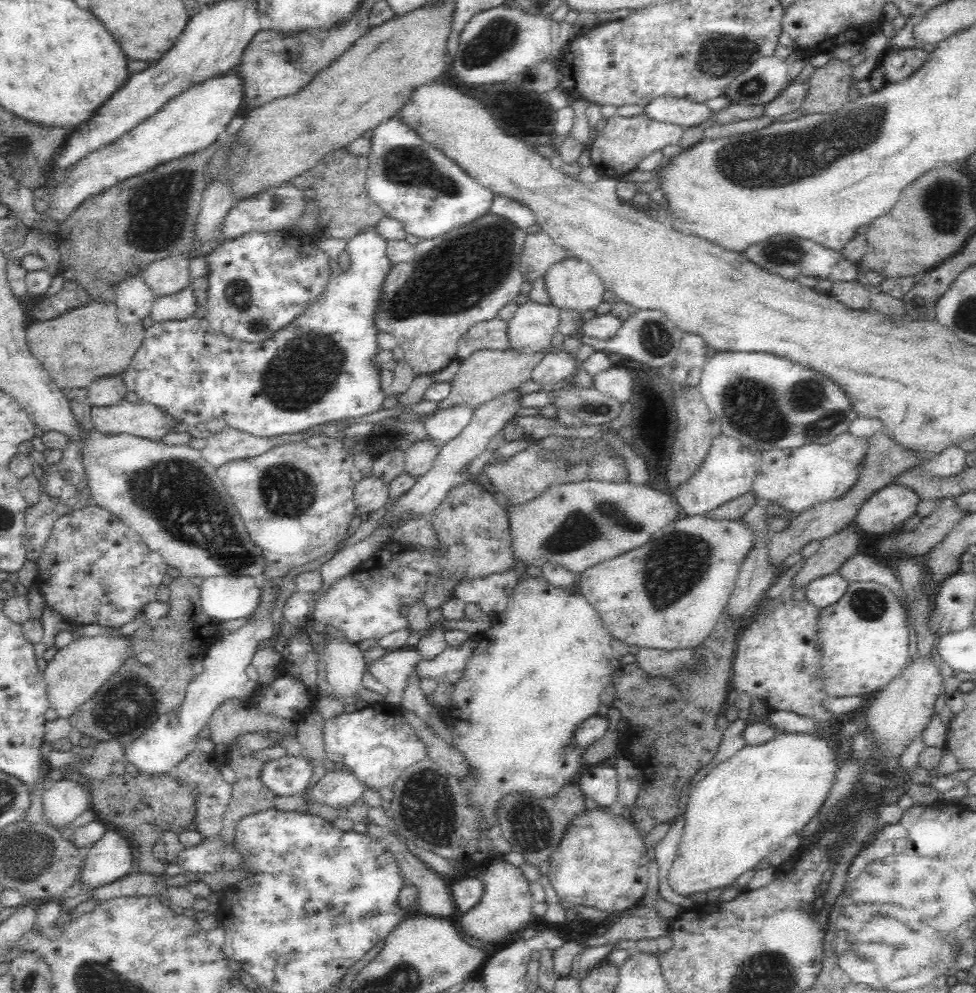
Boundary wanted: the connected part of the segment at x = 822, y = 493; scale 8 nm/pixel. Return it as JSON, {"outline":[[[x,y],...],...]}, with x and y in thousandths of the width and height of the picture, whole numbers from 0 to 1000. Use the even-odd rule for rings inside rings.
{"outline":[[[871,432],[847,446],[826,446],[814,451],[791,452],[780,456],[780,468],[772,485],[773,496],[782,507],[793,506],[805,515],[818,518],[837,507],[865,501],[882,483],[889,440],[875,438]]]}

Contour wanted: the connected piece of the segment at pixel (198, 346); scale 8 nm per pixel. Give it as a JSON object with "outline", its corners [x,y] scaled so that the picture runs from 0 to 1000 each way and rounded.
{"outline":[[[382,231],[363,238],[356,242],[355,254],[359,257],[359,268],[348,279],[338,275],[336,285],[331,288],[331,294],[320,301],[310,313],[303,317],[293,328],[285,332],[280,340],[275,342],[255,345],[244,343],[240,340],[231,338],[215,329],[214,324],[208,320],[201,320],[201,317],[193,317],[188,321],[168,321],[167,323],[158,323],[154,330],[150,332],[150,339],[145,343],[145,348],[139,352],[133,369],[124,377],[130,394],[136,394],[141,401],[156,405],[158,408],[168,410],[170,414],[186,422],[186,425],[193,429],[201,429],[204,426],[210,426],[213,422],[219,420],[226,422],[230,427],[238,429],[244,433],[252,434],[260,439],[285,439],[286,437],[309,435],[320,429],[328,429],[335,425],[344,425],[344,423],[355,423],[355,421],[369,421],[375,417],[381,417],[391,411],[393,403],[398,401],[399,393],[391,391],[391,369],[385,364],[385,356],[389,354],[387,347],[387,330],[385,324],[385,314],[387,306],[391,300],[391,290],[393,290],[393,280],[398,278],[401,272],[401,265],[395,257],[395,242],[391,241]]]}

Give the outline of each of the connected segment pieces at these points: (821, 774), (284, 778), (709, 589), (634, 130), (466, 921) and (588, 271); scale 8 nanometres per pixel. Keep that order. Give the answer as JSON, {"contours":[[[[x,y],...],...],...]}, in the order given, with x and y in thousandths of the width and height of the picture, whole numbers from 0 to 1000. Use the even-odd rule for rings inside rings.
{"contours":[[[[803,738],[793,743],[793,746],[785,747],[780,751],[763,750],[759,755],[756,755],[748,763],[734,769],[719,785],[715,787],[707,794],[706,803],[704,805],[703,820],[701,820],[701,832],[699,833],[699,840],[693,853],[693,860],[686,874],[683,878],[683,889],[686,891],[689,898],[696,900],[697,904],[705,904],[709,900],[717,900],[717,898],[725,898],[725,896],[736,896],[736,894],[744,894],[750,888],[754,888],[756,882],[760,882],[764,876],[775,874],[777,868],[785,866],[791,861],[801,848],[811,840],[818,840],[830,826],[840,818],[843,811],[848,804],[851,792],[856,787],[856,779],[858,777],[857,759],[849,748],[840,742],[815,738]]],[[[291,761],[273,767],[268,775],[268,787],[283,802],[307,800],[320,783],[320,766],[311,761]]],[[[696,520],[671,534],[658,550],[615,566],[592,579],[594,597],[615,618],[623,638],[658,653],[693,655],[714,652],[735,629],[750,600],[758,570],[775,550],[775,537],[762,521]]],[[[662,113],[645,118],[630,115],[622,121],[613,138],[601,147],[605,151],[607,167],[617,177],[634,179],[653,170],[654,164],[662,157],[679,151],[685,145],[693,146],[700,130],[697,126],[670,121]]],[[[508,860],[496,871],[492,884],[496,887],[496,900],[490,910],[480,918],[466,923],[467,931],[477,937],[480,943],[496,949],[505,950],[526,946],[538,935],[538,932],[547,924],[547,912],[544,886],[539,883],[537,875],[517,866],[514,861]]],[[[589,259],[570,264],[557,276],[564,306],[592,316],[609,312],[619,304],[621,289],[615,277],[599,263]]]]}

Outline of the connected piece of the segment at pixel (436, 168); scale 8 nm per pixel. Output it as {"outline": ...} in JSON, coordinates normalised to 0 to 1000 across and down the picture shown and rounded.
{"outline":[[[405,117],[382,130],[375,196],[412,229],[416,237],[443,241],[502,216],[508,197],[482,179],[465,162],[436,145]]]}

